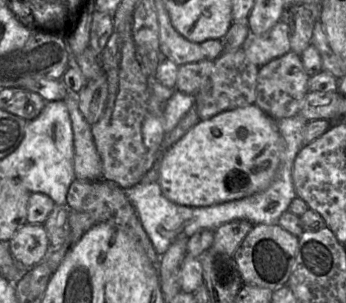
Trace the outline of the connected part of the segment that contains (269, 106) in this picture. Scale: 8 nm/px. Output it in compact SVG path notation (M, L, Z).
M290 51L259 68L255 104L275 120L294 117L299 114L304 98L309 92L307 74L301 56Z

